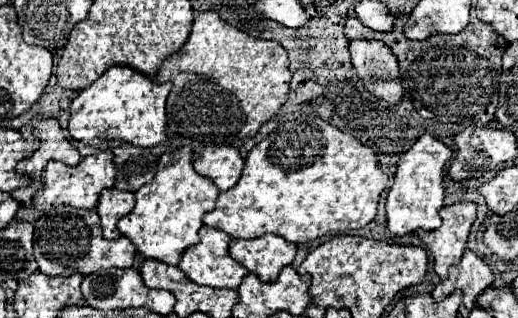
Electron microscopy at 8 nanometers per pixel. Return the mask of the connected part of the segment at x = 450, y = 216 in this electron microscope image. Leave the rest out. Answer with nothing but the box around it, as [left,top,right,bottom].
[416,201,476,279]

